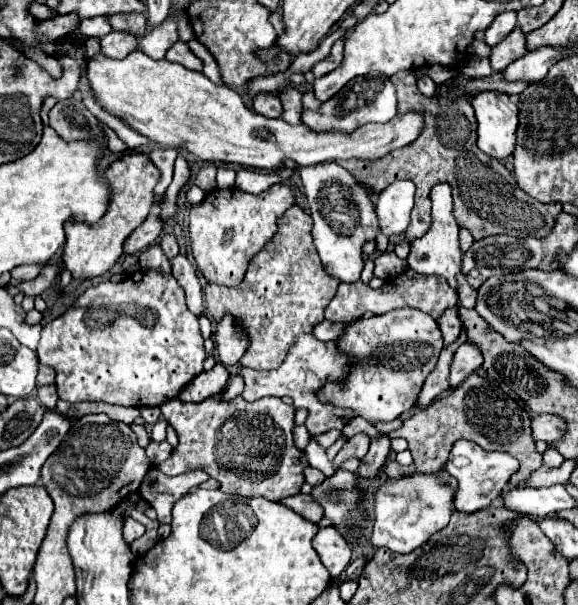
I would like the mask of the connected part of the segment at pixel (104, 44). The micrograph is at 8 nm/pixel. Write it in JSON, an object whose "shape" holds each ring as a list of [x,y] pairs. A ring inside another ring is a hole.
{"shape":[[[112,31],[100,39],[100,51],[102,55],[112,57],[112,59],[124,59],[128,53],[136,49],[136,41],[138,39],[134,39],[134,35]]]}

